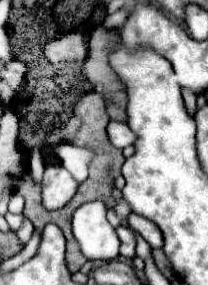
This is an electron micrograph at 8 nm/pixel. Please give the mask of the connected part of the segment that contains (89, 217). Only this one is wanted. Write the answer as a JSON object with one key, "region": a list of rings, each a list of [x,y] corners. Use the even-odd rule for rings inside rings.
{"region":[[[100,201],[84,203],[74,211],[72,231],[86,259],[116,259],[120,241],[114,227],[106,219],[106,207]]]}

